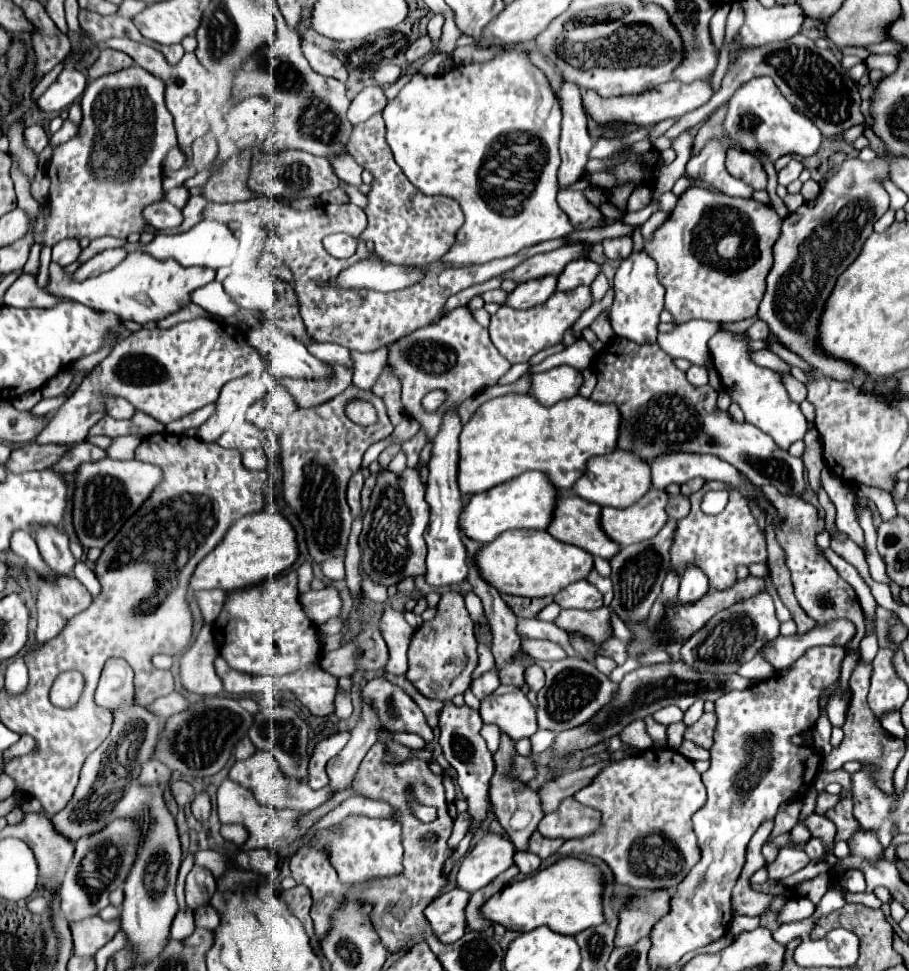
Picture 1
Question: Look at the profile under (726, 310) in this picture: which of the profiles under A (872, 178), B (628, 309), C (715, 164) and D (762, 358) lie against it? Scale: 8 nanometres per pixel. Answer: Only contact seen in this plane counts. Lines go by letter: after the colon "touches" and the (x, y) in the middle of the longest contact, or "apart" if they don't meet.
A: touches (771, 267)
B: touches (657, 275)
C: touches (735, 197)
D: apart

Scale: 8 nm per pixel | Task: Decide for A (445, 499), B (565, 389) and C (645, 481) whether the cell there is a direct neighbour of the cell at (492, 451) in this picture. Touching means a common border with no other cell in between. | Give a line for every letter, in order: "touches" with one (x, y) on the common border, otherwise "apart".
A: touches (458, 462)
B: touches (552, 404)
C: touches (586, 466)

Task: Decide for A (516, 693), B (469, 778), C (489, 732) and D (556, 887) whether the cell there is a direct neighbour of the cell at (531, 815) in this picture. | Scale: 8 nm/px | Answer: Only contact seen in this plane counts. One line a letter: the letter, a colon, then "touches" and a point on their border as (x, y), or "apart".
A: touches (508, 736)
B: touches (491, 779)
C: touches (499, 743)
D: apart

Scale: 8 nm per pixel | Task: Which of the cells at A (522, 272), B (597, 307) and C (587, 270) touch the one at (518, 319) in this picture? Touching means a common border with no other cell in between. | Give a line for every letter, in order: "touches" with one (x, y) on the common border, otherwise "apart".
A: apart
B: touches (583, 313)
C: touches (573, 288)

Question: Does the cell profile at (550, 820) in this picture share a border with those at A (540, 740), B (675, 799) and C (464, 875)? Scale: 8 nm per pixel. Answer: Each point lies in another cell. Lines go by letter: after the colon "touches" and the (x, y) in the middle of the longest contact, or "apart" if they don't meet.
A: apart
B: touches (591, 808)
C: apart

